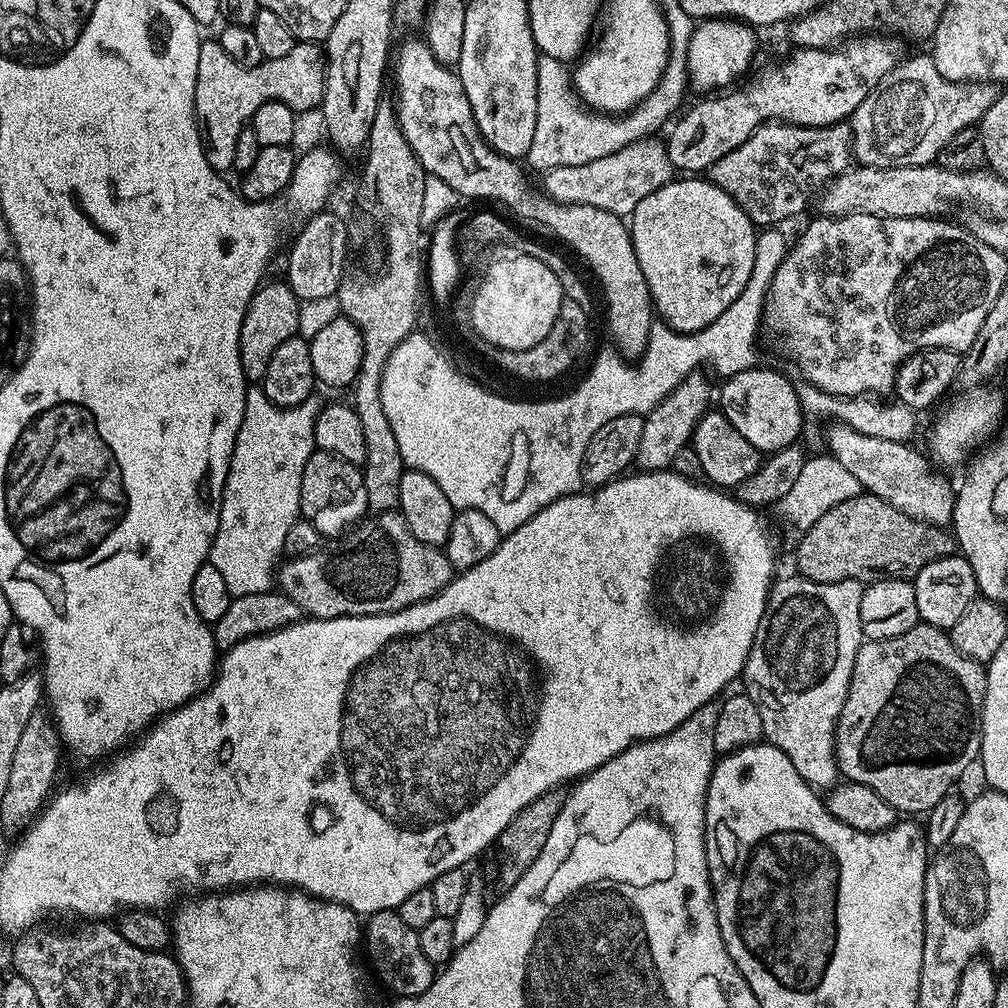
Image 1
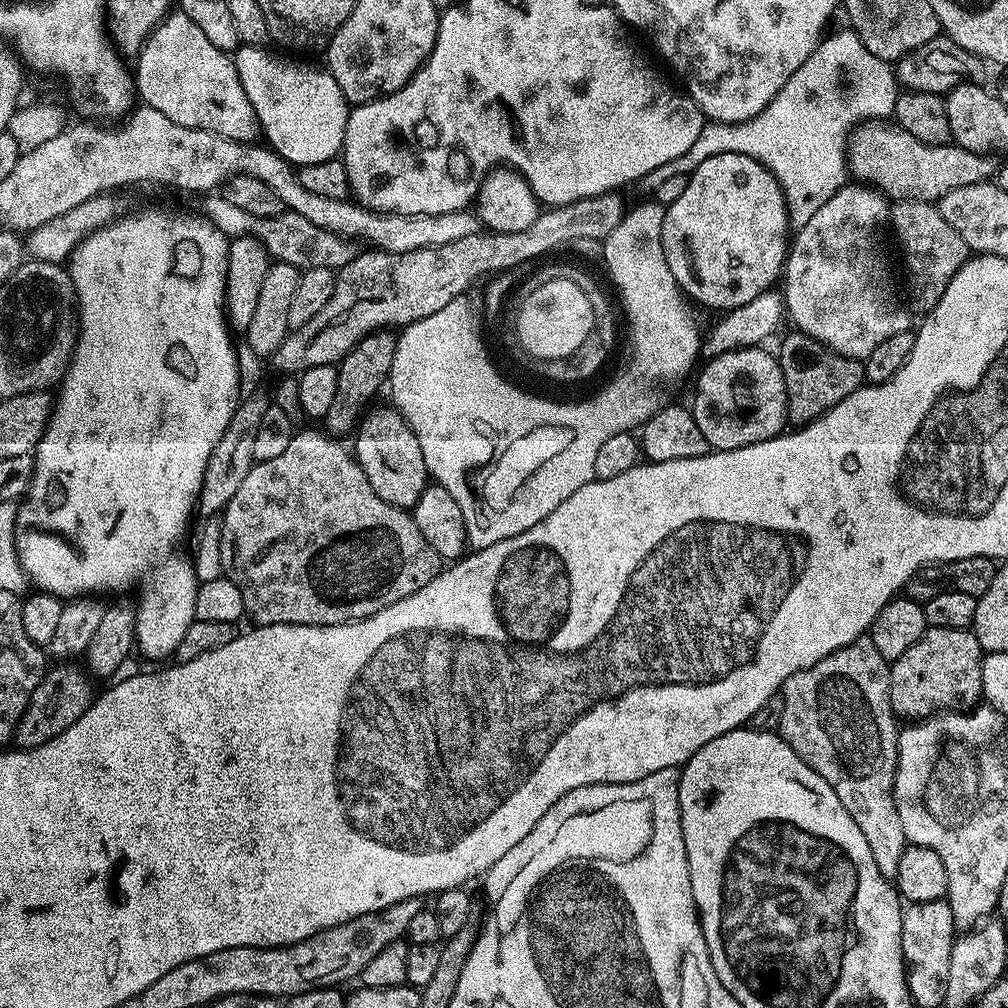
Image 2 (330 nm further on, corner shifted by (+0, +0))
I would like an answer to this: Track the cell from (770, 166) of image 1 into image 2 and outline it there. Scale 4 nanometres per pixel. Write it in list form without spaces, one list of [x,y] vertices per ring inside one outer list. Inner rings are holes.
[[[864,122],[848,141],[848,171],[861,184],[883,192],[893,201],[927,200],[938,202],[958,186],[974,186],[991,181],[996,164],[991,155],[971,152],[955,142],[923,144],[906,134],[895,122]]]

